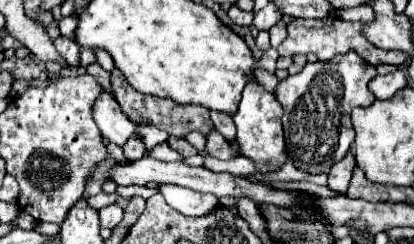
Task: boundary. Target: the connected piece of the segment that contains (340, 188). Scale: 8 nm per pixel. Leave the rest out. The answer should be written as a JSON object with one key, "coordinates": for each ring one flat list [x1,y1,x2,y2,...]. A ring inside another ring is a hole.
{"coordinates":[[344,53,332,61,308,63,298,75,288,75,278,83,274,97,284,107,284,135,286,151,296,165,296,169,318,175,328,171,328,189,344,195,352,177,356,161,350,147,354,141,350,111,354,107,368,107,376,97,372,97,368,83,376,77,376,67,360,61,356,53],[348,153,348,155,346,155],[346,155,346,157,344,157],[344,159,344,161,342,161]]}

